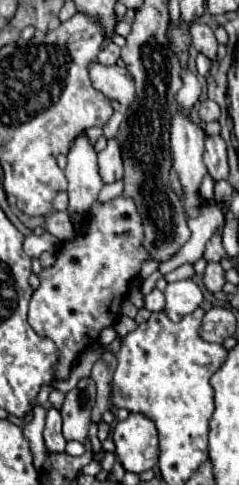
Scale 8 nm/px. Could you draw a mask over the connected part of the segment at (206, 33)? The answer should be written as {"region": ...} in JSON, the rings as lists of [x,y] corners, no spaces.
{"region":[[[194,22],[194,26],[192,26],[190,30],[192,30],[192,46],[194,46],[198,52],[202,52],[206,58],[216,60],[218,42],[216,42],[216,38],[214,38],[212,28],[208,28],[206,24]]]}

